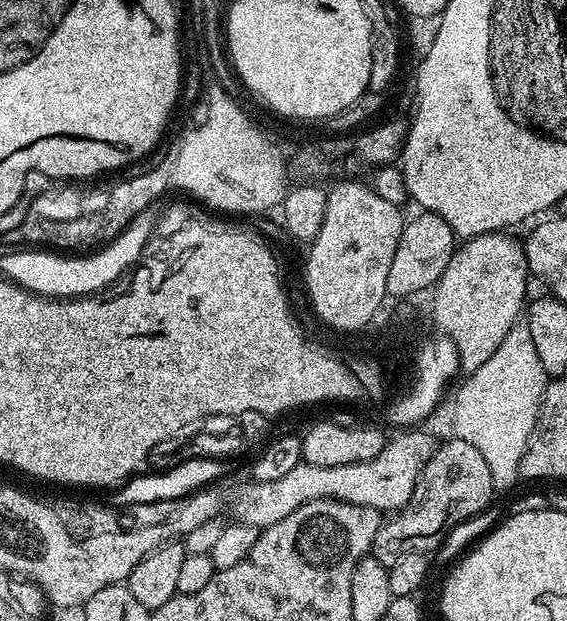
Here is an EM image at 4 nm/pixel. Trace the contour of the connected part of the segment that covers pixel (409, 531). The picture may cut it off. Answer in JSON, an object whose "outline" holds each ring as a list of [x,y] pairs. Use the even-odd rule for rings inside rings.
{"outline":[[[449,439],[443,444],[441,441],[435,447],[432,458],[428,458],[424,470],[418,476],[412,498],[404,507],[397,509],[376,534],[372,554],[381,564],[392,565],[405,552],[433,553],[433,548],[461,520],[484,511],[490,499],[496,495],[492,470],[488,470],[488,462],[484,462],[480,450],[476,450],[476,446],[468,446],[468,442],[463,440]]]}

